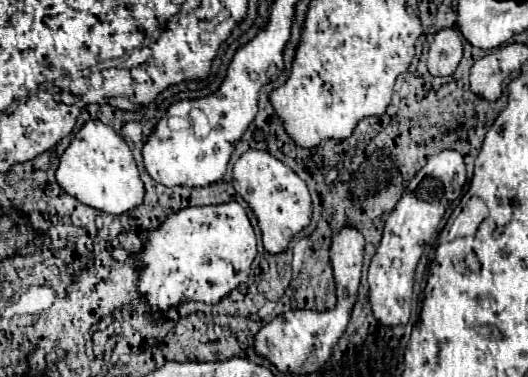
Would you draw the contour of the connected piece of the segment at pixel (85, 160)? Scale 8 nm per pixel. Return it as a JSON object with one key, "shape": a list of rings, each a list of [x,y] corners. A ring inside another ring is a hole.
{"shape":[[[98,119],[88,121],[76,133],[70,147],[60,157],[56,181],[68,195],[76,197],[80,203],[110,215],[122,215],[138,207],[144,201],[146,193],[128,143],[110,125],[104,125]]]}

